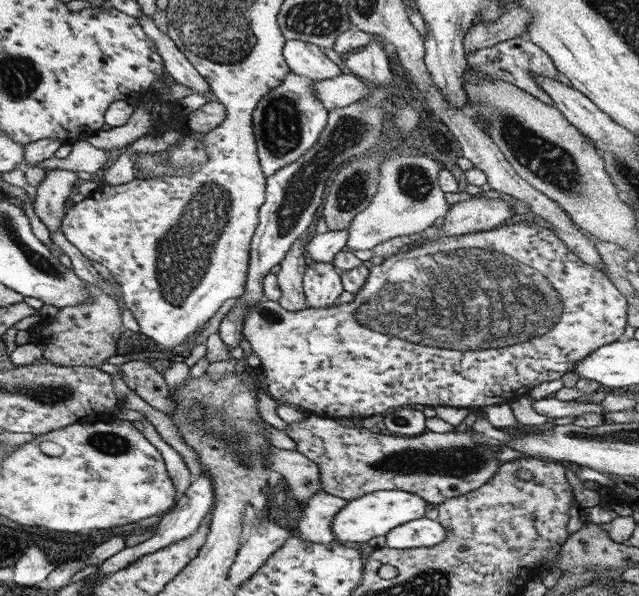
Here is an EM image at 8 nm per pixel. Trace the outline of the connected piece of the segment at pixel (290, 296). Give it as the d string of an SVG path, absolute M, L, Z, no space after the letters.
M305 231L299 235L299 239L291 245L291 249L275 271L282 292L279 306L289 312L299 312L307 308L302 282L307 267L303 239L308 234L309 232Z

